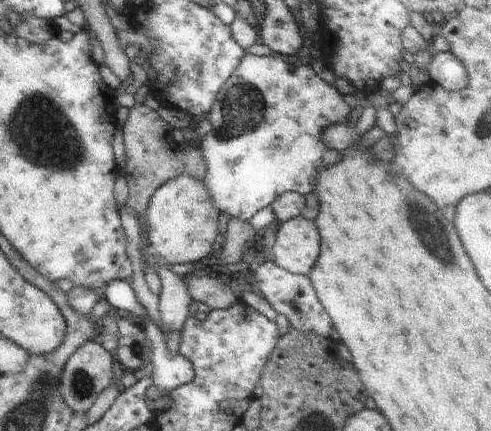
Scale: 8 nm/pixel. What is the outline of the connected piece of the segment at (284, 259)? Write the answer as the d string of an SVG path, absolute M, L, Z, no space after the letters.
M303 217L282 222L272 247L276 264L290 273L308 275L321 247L320 235L314 221Z

